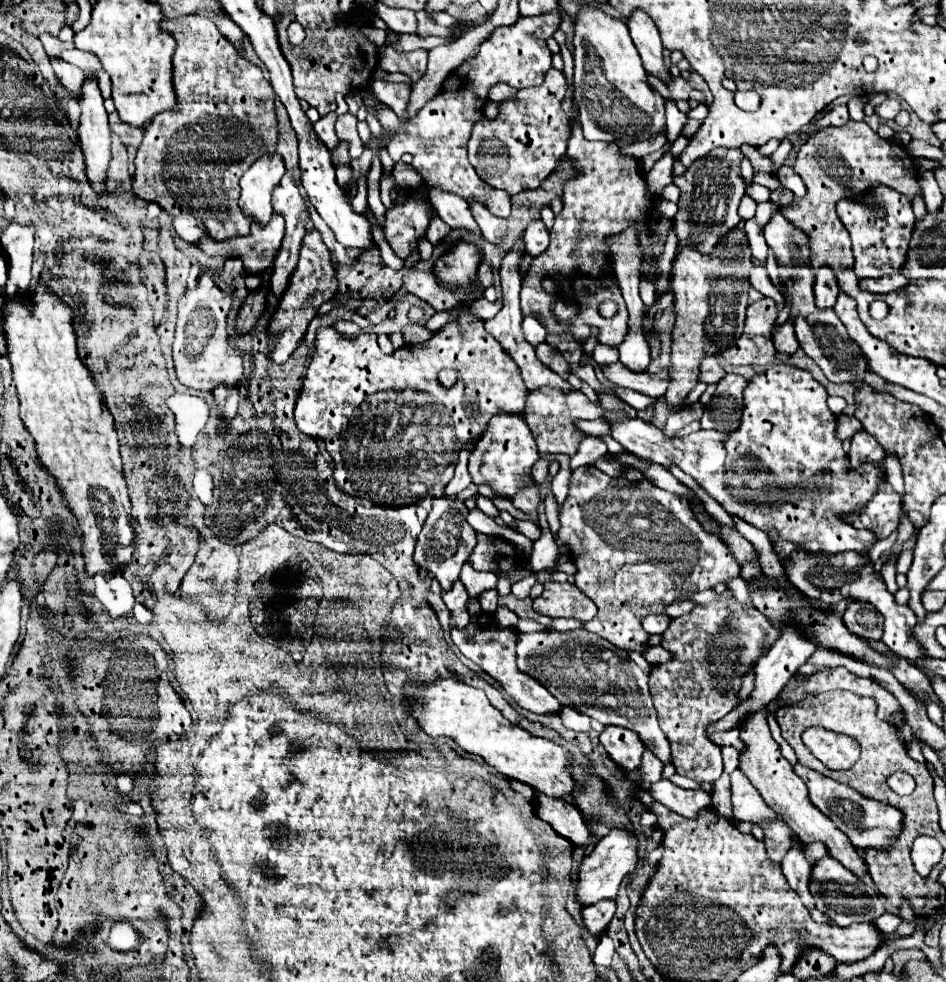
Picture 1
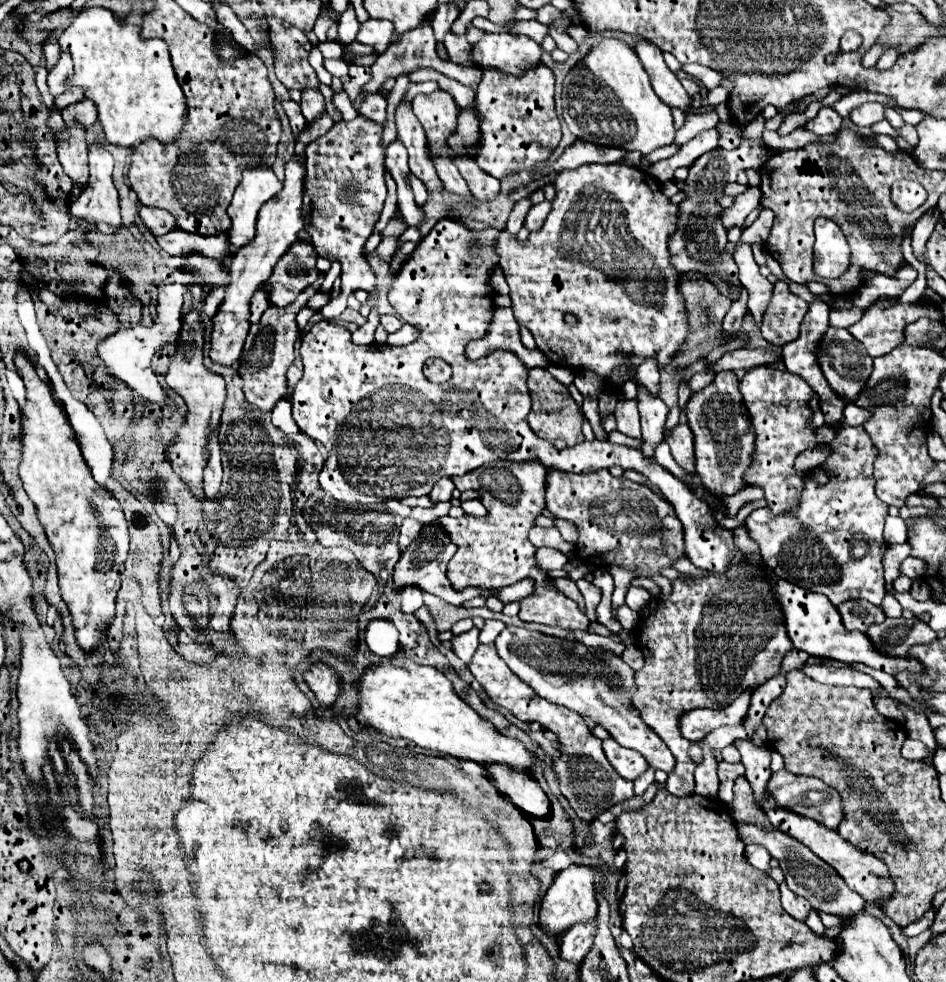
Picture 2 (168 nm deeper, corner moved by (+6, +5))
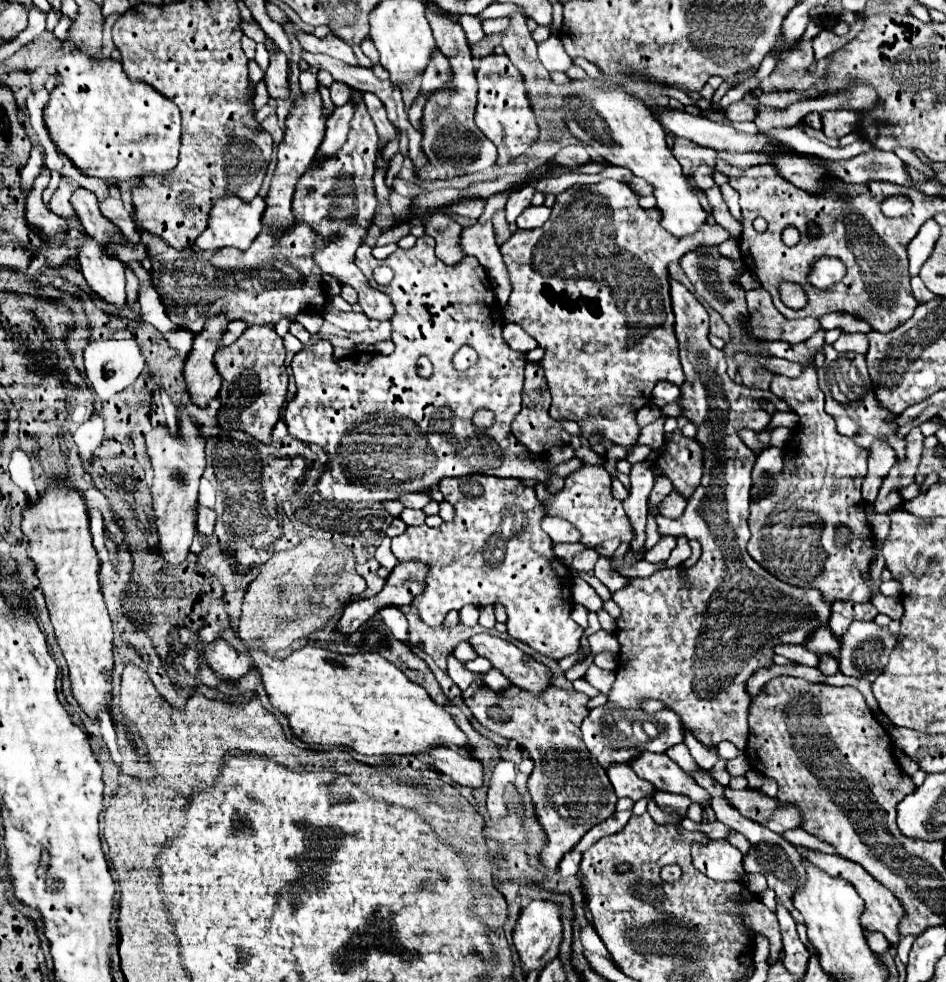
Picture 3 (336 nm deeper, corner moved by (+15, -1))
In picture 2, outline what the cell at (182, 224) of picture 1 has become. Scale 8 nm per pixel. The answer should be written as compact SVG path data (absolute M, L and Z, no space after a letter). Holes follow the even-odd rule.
M143 206L139 210L139 216L141 216L145 228L151 230L151 234L157 236L157 238L163 236L163 234L167 234L167 232L171 232L171 230L175 230L173 216L169 216L169 212L163 212L159 208L147 208L147 206Z

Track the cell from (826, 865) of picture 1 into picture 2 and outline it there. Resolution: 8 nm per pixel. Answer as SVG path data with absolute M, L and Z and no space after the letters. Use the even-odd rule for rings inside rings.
M737 826L737 832L741 840L745 840L745 844L763 846L771 854L771 858L779 860L779 868L785 874L785 882L789 890L795 892L797 896L803 896L815 910L835 914L835 916L849 916L849 912L853 914L865 908L865 900L857 892L851 892L845 886L843 878L837 876L837 872L827 862L817 858L799 840L793 840L793 836L785 836L785 832L777 828L769 830L769 828L753 828L753 826Z

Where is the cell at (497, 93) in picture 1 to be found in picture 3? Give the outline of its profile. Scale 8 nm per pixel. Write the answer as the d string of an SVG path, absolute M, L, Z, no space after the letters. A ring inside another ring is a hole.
M348 100L344 106L338 106L334 110L334 114L326 122L326 136L324 136L324 142L318 150L318 154L334 154L346 142L354 110L356 110L354 100L352 102Z

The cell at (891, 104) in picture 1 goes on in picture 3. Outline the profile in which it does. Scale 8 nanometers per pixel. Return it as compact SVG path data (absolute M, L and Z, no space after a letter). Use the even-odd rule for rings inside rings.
M836 110L836 112L822 112L824 134L830 138L842 138L858 128L860 114L854 110Z

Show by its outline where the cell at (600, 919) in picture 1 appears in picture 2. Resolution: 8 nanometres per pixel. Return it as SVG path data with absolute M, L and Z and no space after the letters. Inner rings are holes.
M595 922L577 924L571 930L567 930L557 942L559 944L559 958L565 962L571 962L571 964L581 964L593 944L595 930L597 930Z

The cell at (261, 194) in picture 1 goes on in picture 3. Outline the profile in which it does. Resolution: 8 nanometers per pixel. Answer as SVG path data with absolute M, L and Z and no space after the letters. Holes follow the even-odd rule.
M228 194L228 196L218 198L214 202L212 210L210 210L206 230L196 240L196 248L200 248L200 250L218 250L218 248L224 248L224 246L234 246L234 248L246 250L254 242L256 234L262 230L260 218L262 218L264 210L266 210L266 202L264 202L262 196L256 196L250 202L238 198L236 194Z

